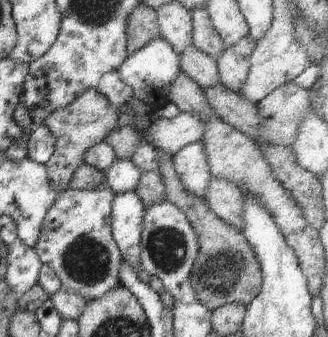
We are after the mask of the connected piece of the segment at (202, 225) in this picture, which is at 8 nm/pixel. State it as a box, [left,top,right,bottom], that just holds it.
[158,150,262,312]

